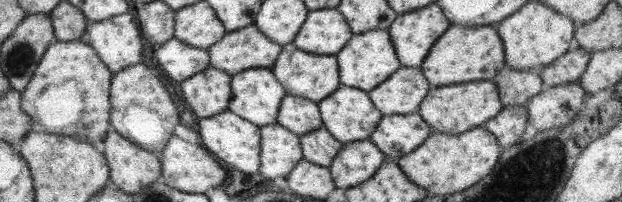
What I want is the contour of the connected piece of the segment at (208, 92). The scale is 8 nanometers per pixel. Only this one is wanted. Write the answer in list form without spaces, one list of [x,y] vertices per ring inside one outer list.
[[[213,65],[189,80],[181,82],[183,95],[201,118],[230,110],[233,101],[233,74]]]

